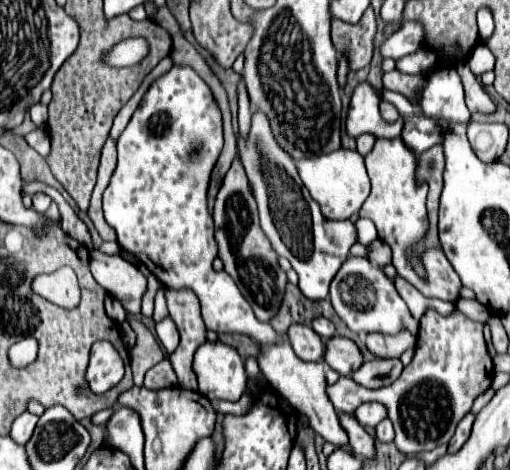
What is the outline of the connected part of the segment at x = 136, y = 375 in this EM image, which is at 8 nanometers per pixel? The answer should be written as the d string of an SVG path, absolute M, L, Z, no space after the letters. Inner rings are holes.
M129 319L133 325L133 331L137 333L137 341L130 349L130 366L133 374L133 382L136 386L143 386L145 373L157 365L163 359L163 349L157 341L157 337L143 325L139 319Z

